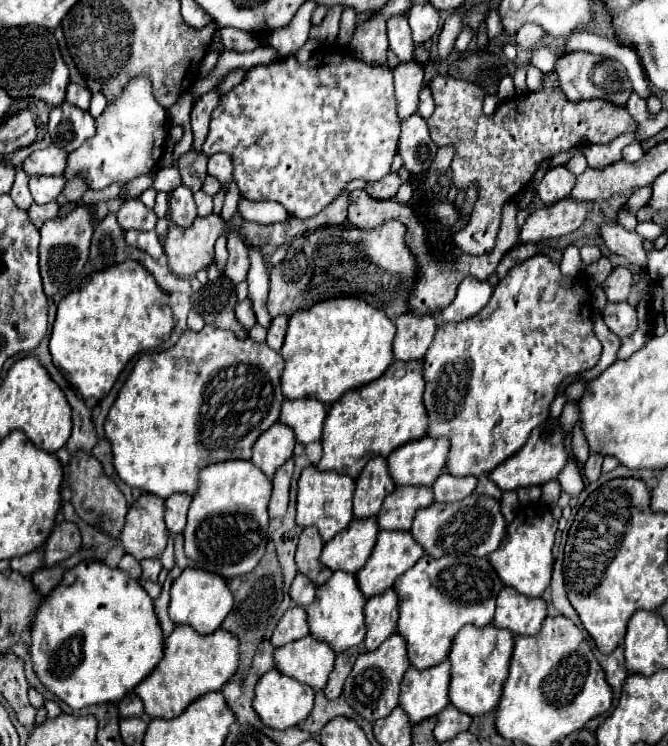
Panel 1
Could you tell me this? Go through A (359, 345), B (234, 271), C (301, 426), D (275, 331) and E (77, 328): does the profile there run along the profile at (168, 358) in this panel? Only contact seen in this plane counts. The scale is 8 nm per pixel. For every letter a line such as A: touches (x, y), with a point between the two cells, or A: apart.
A: touches (281, 374)
B: apart
C: touches (279, 409)
D: touches (271, 347)
E: touches (148, 350)

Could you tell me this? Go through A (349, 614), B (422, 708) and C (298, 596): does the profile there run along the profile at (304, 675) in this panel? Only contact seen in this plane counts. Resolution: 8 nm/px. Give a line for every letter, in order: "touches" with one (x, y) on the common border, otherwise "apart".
A: touches (323, 642)
B: apart
C: apart

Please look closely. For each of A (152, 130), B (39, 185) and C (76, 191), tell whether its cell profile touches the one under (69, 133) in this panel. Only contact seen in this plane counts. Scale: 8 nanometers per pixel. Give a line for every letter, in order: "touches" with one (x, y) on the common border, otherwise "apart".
A: touches (86, 139)
B: apart
C: apart

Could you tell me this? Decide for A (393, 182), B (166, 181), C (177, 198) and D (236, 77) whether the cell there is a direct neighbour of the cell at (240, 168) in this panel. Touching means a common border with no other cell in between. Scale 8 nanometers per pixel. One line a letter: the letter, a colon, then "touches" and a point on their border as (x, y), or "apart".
A: touches (378, 179)
B: apart
C: apart
D: touches (236, 85)

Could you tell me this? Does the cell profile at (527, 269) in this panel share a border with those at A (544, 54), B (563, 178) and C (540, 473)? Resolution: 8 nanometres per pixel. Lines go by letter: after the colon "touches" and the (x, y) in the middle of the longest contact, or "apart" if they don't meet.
A: apart
B: apart
C: touches (520, 449)

